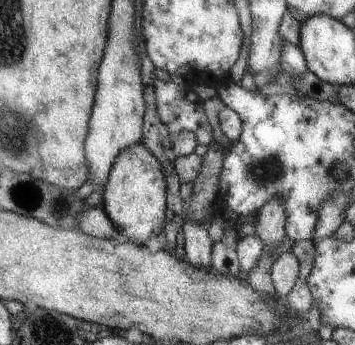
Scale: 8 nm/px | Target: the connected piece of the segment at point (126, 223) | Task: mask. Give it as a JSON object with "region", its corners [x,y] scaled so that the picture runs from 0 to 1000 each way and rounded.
{"region":[[[372,417],[327,446],[287,545],[282,594],[338,687],[397,710],[417,690],[445,684],[462,643],[465,574],[456,481],[411,423]]]}

